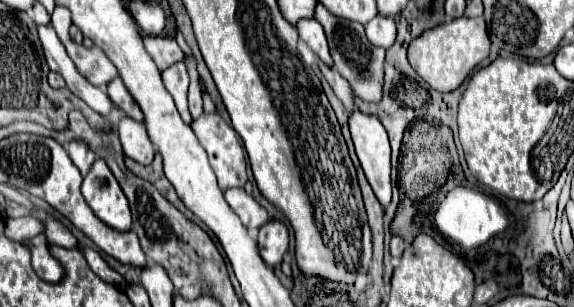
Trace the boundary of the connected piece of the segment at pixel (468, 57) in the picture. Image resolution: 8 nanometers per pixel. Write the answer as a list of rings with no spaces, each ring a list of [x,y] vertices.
[[[454,18],[428,30],[420,38],[412,40],[408,48],[408,60],[412,68],[438,92],[456,90],[468,74],[490,54],[490,36],[484,18]]]

